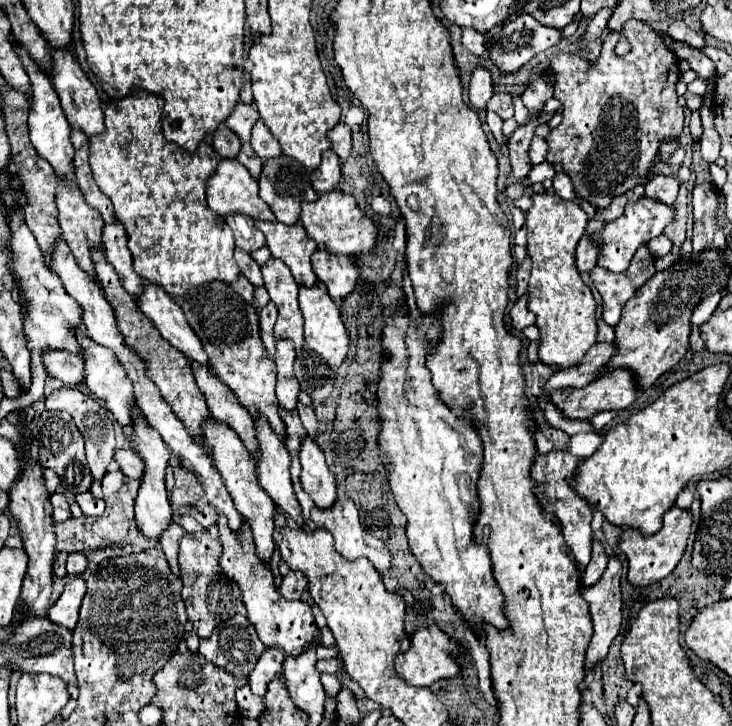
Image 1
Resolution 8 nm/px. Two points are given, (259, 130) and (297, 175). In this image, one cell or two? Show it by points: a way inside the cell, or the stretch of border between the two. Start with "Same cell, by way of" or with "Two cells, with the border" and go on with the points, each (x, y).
Two cells, with the border (264, 161), (270, 159), (277, 159), (279, 156), (282, 155)

